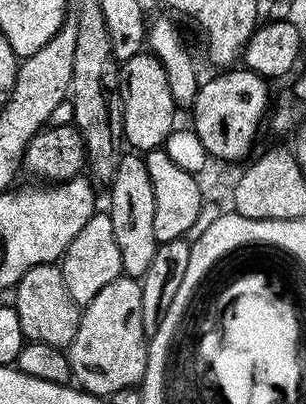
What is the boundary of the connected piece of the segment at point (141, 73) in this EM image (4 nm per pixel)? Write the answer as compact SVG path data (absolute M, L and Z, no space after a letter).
M139 53L121 60L118 93L122 102L122 134L125 142L130 142L134 146L131 148L138 153L159 150L165 144L166 138L176 130L176 105L172 101L171 91L168 90L164 65L160 65L157 57L149 53Z

